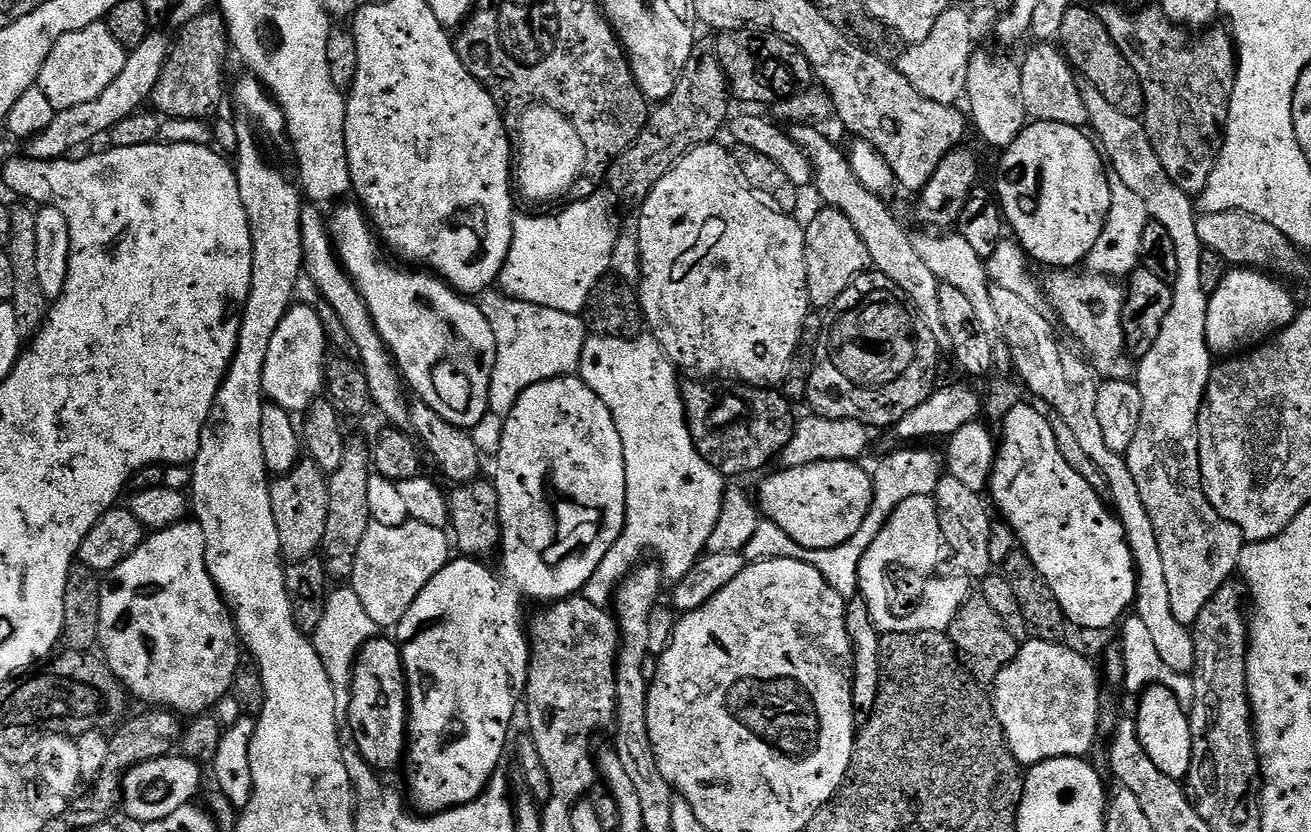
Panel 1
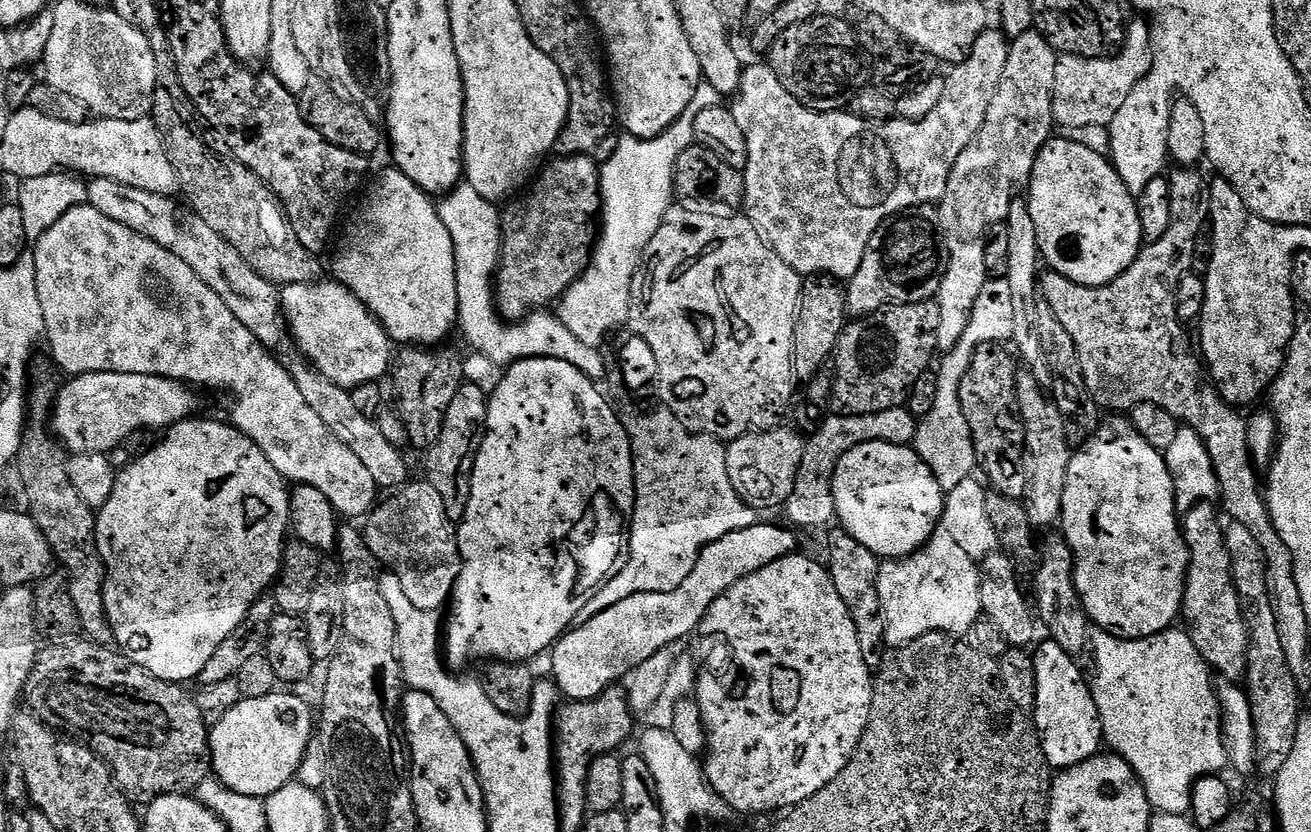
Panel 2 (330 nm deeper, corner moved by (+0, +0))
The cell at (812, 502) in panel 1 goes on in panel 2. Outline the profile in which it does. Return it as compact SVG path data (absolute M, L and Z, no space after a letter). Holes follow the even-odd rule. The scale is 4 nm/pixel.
M867 440L865 444L859 444L857 448L850 450L837 464L836 473L833 478L833 496L836 503L836 517L843 529L853 536L862 546L866 546L867 550L872 551L876 557L881 561L887 562L890 560L902 560L905 556L913 556L919 548L927 544L930 537L936 535L938 529L941 527L944 518L944 502L946 499L946 492L940 488L937 480L937 473L933 466L922 460L915 447L908 448L903 442L891 444L890 442Z

